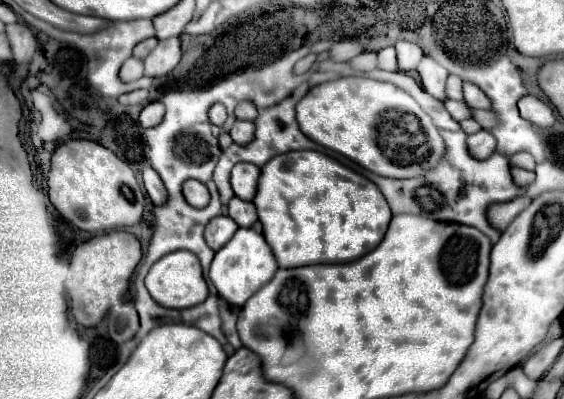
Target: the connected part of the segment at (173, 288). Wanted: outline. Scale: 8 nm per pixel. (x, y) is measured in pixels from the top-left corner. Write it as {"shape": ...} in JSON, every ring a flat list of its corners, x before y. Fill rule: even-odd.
{"shape":[[174,251,164,255,160,261,156,261,146,275,146,287,156,303,168,307,168,309,190,309,194,305,200,305,208,297,208,285,202,277,202,267,196,255,190,251]]}

